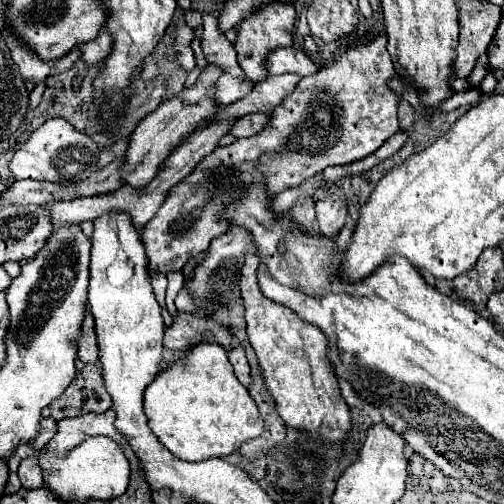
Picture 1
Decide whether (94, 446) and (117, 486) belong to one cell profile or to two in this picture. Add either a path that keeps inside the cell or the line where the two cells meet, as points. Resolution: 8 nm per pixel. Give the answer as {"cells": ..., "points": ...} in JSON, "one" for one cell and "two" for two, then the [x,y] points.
{"cells":"one","points":[[103,464]]}

